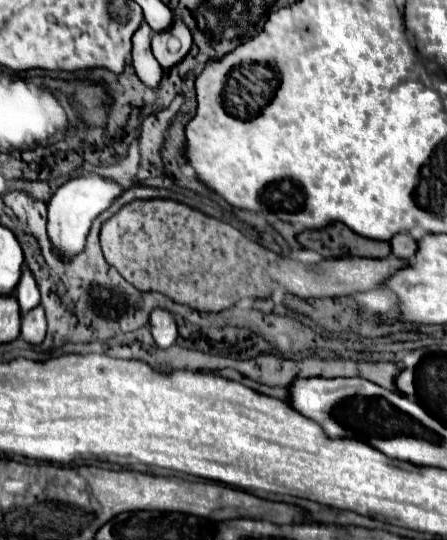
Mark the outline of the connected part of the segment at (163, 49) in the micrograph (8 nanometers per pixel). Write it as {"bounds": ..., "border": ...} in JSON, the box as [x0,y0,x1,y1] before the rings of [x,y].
{"bounds":[152,18,192,70],"border":[[[176,18],[170,30],[154,34],[152,38],[152,54],[164,70],[170,70],[174,68],[174,64],[180,64],[190,52],[190,46],[192,46],[190,30],[180,18]]]}

